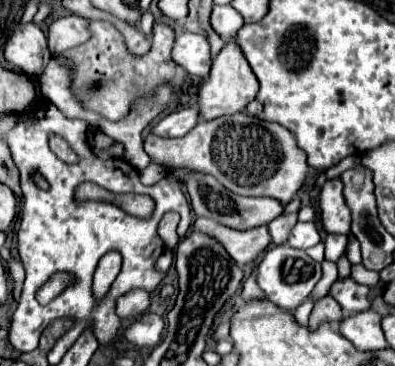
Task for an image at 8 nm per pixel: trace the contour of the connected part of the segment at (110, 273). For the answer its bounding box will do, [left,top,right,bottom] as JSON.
[93,251,121,299]

